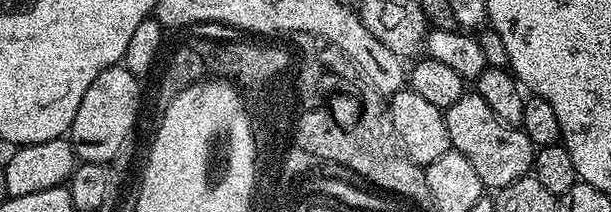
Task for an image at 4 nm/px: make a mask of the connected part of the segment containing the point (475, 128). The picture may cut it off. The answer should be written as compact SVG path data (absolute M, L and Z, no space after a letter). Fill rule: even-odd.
M477 91L464 92L463 97L445 111L445 116L451 148L469 159L473 171L477 171L477 179L481 179L488 190L504 189L509 183L532 172L536 146L532 145L522 128L501 123Z

